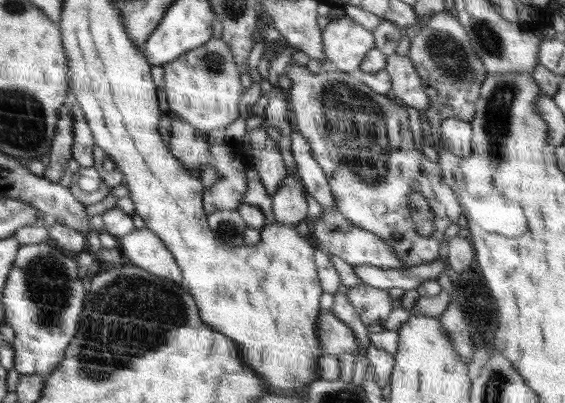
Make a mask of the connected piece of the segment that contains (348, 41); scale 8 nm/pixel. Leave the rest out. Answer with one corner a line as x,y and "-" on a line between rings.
348,17
331,20
322,30
322,43
331,67
346,73
360,68
367,52
375,47
373,31

